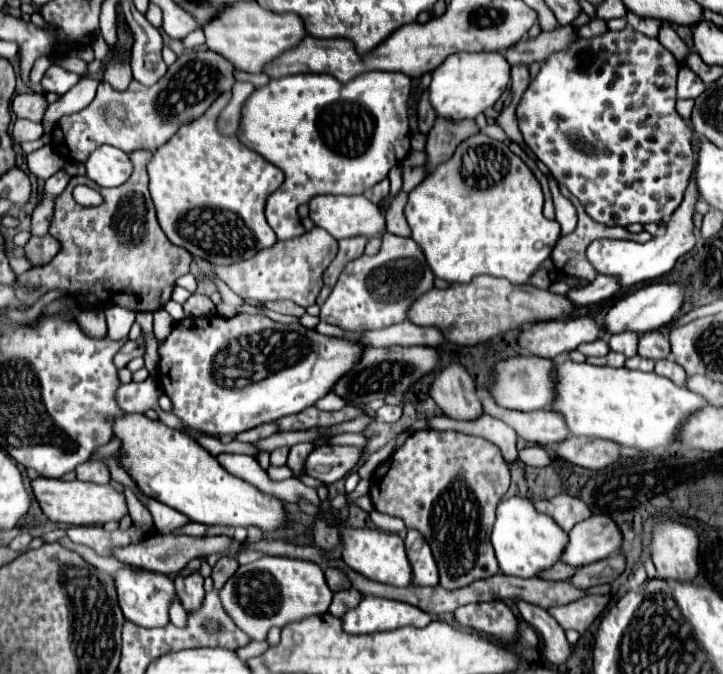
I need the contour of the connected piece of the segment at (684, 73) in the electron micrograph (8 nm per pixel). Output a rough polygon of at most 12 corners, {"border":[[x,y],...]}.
{"border":[[681,66],[677,98],[697,98],[705,90],[701,78]]}

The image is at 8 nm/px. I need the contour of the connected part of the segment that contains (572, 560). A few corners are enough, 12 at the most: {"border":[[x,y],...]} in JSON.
{"border":[[593,514],[569,532],[563,558],[585,566],[621,550],[611,516]]}

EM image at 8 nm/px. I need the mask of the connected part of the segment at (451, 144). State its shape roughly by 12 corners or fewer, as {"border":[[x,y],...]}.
{"border":[[437,118],[427,134],[427,166],[435,170],[479,134],[475,120]]}

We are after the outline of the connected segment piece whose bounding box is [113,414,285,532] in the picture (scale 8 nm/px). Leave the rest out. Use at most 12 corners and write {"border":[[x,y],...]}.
{"border":[[145,414],[113,420],[139,490],[193,522],[285,524],[273,496]]}

